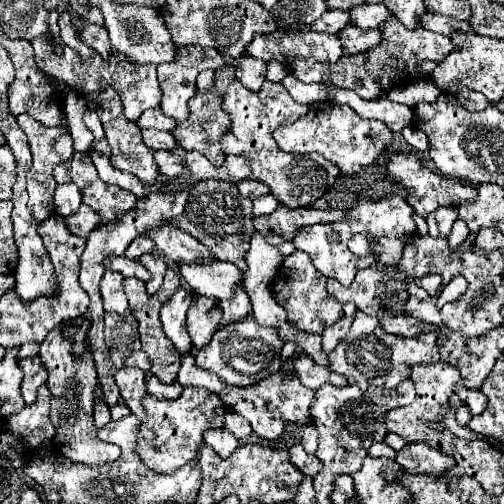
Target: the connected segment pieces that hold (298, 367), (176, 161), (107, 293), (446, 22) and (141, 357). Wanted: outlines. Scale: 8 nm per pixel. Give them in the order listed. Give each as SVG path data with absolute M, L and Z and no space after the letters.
M297 357L295 359L295 373L297 373L299 381L313 391L317 391L325 383L331 383L337 387L347 385L347 379L343 375L331 373L327 367L315 363L311 357Z
M155 151L155 163L171 181L175 181L183 173L183 159L171 151Z
M105 271L103 279L101 279L103 305L105 305L105 311L109 311L109 313L123 315L129 309L121 281L123 281L123 275L115 273L115 271Z
M427 13L421 17L421 25L427 29L427 31L433 31L433 33L441 33L441 35L451 35L455 29L459 31L465 31L465 33L471 33L471 25L467 21L455 21L453 17L445 17L445 15L433 15L433 13Z
M143 351L131 353L131 357L127 357L125 365L129 365L129 367L139 367L139 369L141 369L143 373L147 373L147 375L149 375L149 371L151 371L151 359L149 359Z

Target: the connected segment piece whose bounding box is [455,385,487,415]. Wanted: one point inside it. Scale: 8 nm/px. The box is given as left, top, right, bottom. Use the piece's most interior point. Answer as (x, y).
(476, 401)

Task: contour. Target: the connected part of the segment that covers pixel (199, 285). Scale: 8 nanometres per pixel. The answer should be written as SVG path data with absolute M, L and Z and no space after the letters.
M213 261L209 267L199 263L181 265L179 271L195 295L211 297L217 301L231 299L235 295L235 287L243 283L243 273L225 261Z

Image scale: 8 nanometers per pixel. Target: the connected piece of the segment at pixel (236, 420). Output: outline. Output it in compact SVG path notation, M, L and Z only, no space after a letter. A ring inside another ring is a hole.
M227 411L225 413L225 421L223 421L223 427L227 431L231 431L237 439L243 439L243 437L249 437L253 431L251 431L251 425L241 417L241 415L235 415L233 411Z

